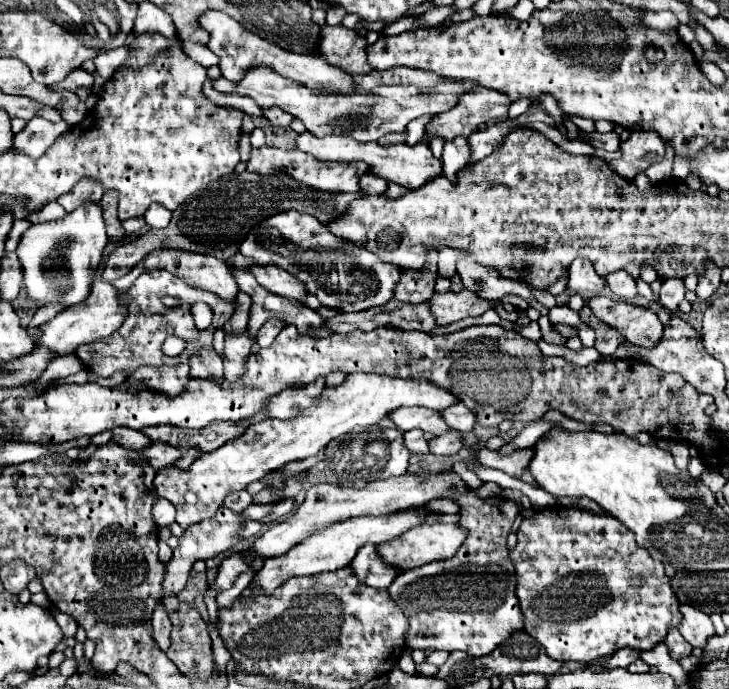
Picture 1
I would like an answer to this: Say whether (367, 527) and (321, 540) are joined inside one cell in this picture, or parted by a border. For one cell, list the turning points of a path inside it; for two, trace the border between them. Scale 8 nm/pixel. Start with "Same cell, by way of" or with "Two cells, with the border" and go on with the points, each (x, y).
Same cell, by way of (344, 530)

